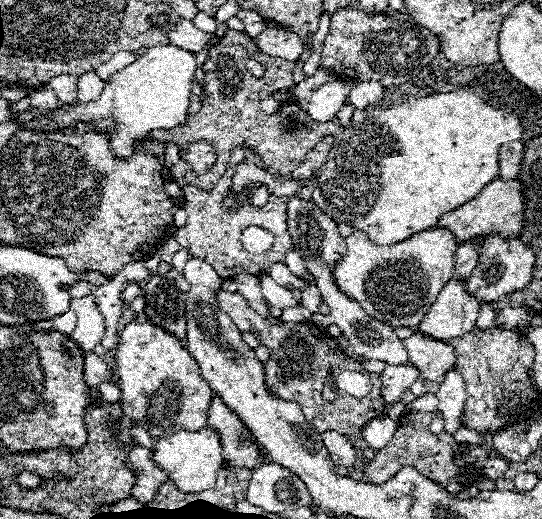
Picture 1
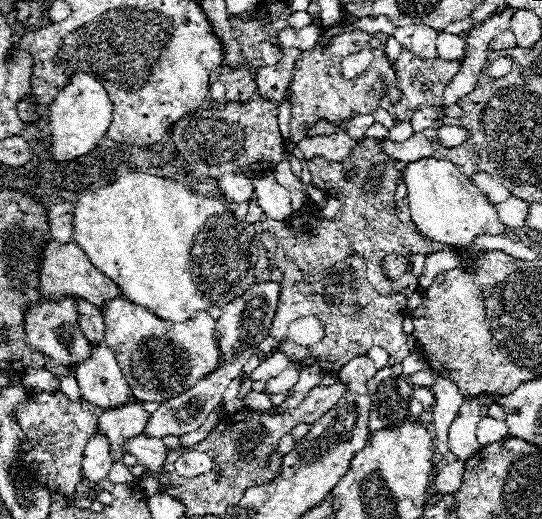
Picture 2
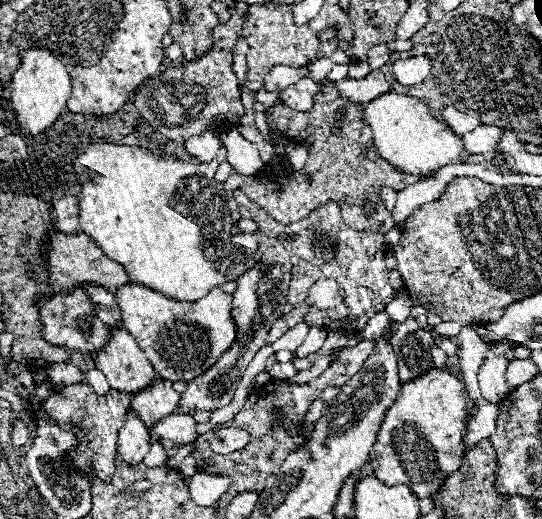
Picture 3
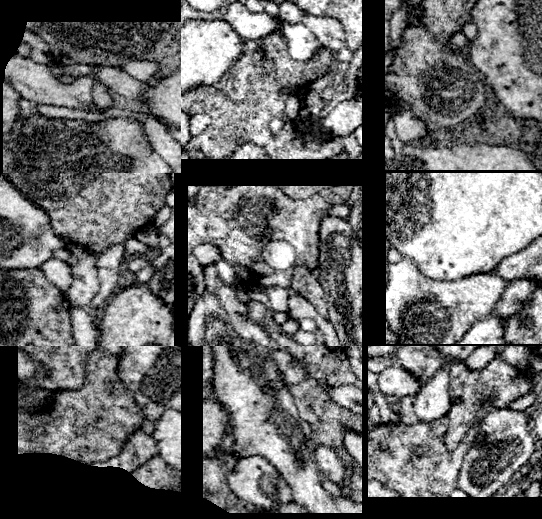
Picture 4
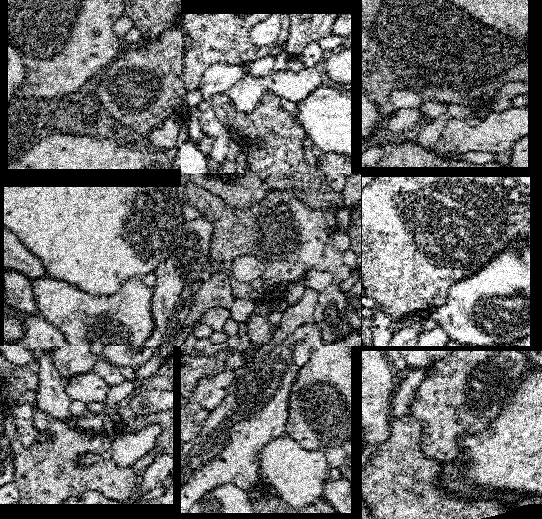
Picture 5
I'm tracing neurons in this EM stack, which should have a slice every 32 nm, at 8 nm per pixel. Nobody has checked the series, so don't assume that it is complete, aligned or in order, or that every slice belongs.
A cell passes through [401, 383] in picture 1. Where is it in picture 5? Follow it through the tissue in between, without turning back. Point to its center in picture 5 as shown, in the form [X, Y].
[88, 388]

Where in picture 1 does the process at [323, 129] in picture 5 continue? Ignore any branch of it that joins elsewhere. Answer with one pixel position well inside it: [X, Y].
[153, 93]

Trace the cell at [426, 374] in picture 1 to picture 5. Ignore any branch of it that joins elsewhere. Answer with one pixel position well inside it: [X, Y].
[73, 356]

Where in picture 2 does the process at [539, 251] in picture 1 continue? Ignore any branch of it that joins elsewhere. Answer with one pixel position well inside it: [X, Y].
[5, 232]

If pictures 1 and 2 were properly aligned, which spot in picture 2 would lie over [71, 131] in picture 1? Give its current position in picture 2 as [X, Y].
[525, 255]

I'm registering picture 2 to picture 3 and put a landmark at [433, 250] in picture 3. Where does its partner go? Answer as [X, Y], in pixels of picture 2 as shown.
[452, 316]

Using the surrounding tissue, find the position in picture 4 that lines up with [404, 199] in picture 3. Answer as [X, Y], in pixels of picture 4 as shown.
[181, 122]

